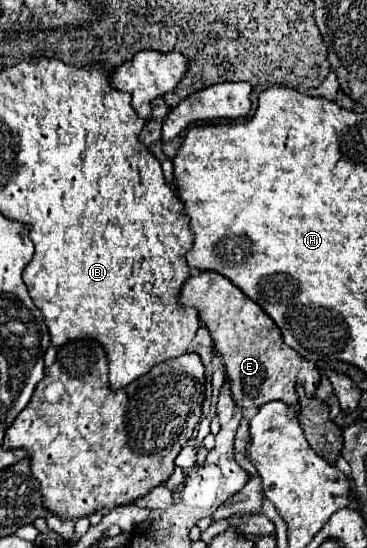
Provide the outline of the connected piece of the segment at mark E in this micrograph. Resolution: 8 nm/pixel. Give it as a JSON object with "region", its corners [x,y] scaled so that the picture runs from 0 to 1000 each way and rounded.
{"region":[[[529,496],[496,522],[490,551],[501,558],[529,558],[545,569],[545,584],[567,595],[589,639],[605,646],[616,668],[616,690],[627,693],[627,712],[649,741],[708,745],[725,734],[768,730],[779,737],[807,737],[807,701],[817,697],[834,723],[856,723],[872,697],[872,679],[856,661],[834,661],[801,635],[768,624],[768,609],[747,584],[698,555],[670,544],[659,529],[632,522],[632,515],[583,496]]]}

